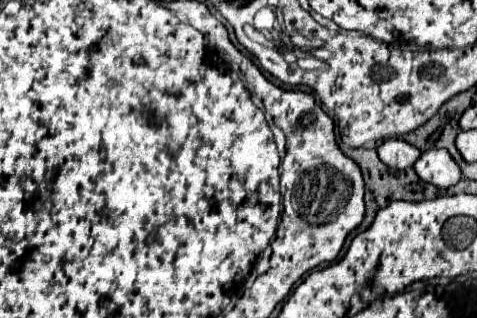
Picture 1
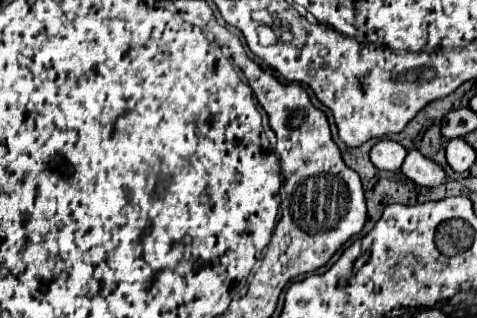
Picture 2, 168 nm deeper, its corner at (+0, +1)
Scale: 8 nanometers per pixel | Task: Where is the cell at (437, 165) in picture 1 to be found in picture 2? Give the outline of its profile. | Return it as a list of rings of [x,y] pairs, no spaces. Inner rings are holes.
[[[410,151],[400,169],[408,179],[424,187],[438,187],[448,181],[446,171],[436,161],[424,157],[420,151]]]

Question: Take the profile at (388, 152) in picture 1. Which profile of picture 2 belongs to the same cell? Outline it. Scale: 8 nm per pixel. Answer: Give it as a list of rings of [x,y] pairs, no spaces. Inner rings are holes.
[[[382,139],[370,149],[372,163],[384,171],[398,171],[404,157],[406,157],[406,149],[390,139]]]

